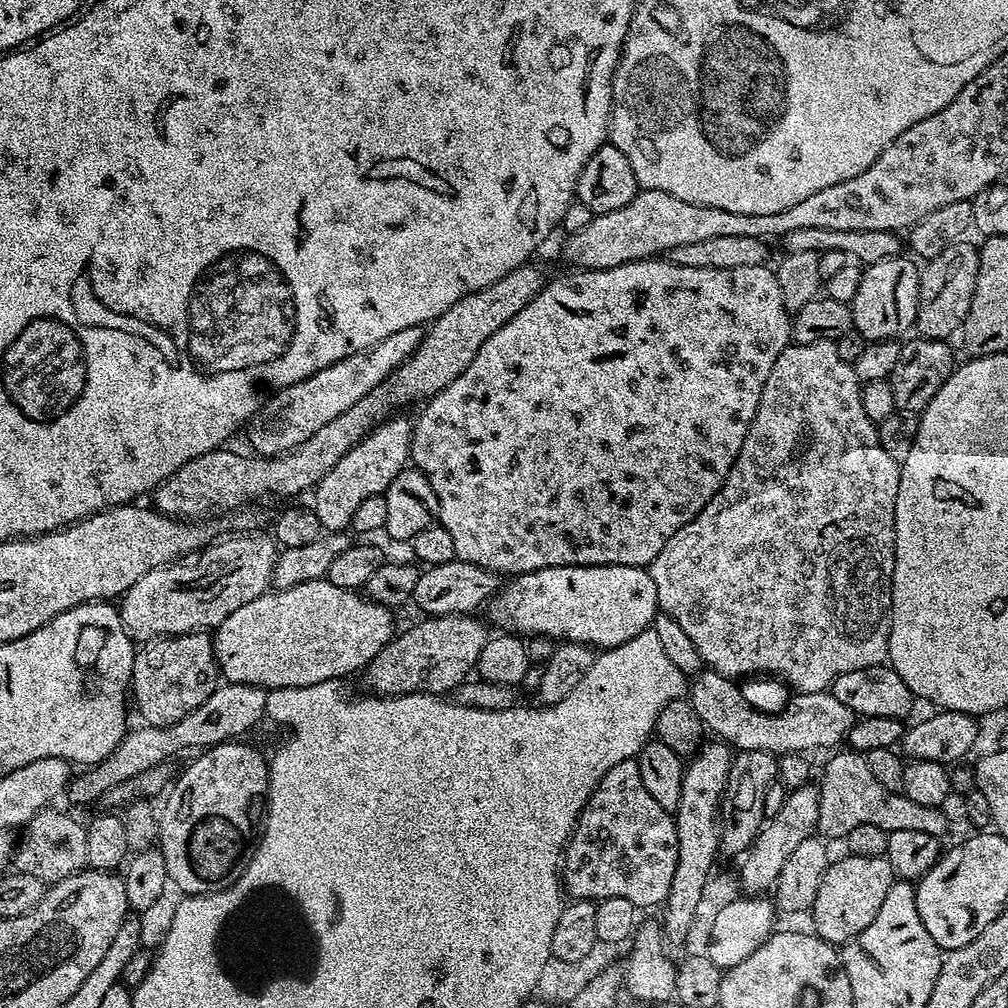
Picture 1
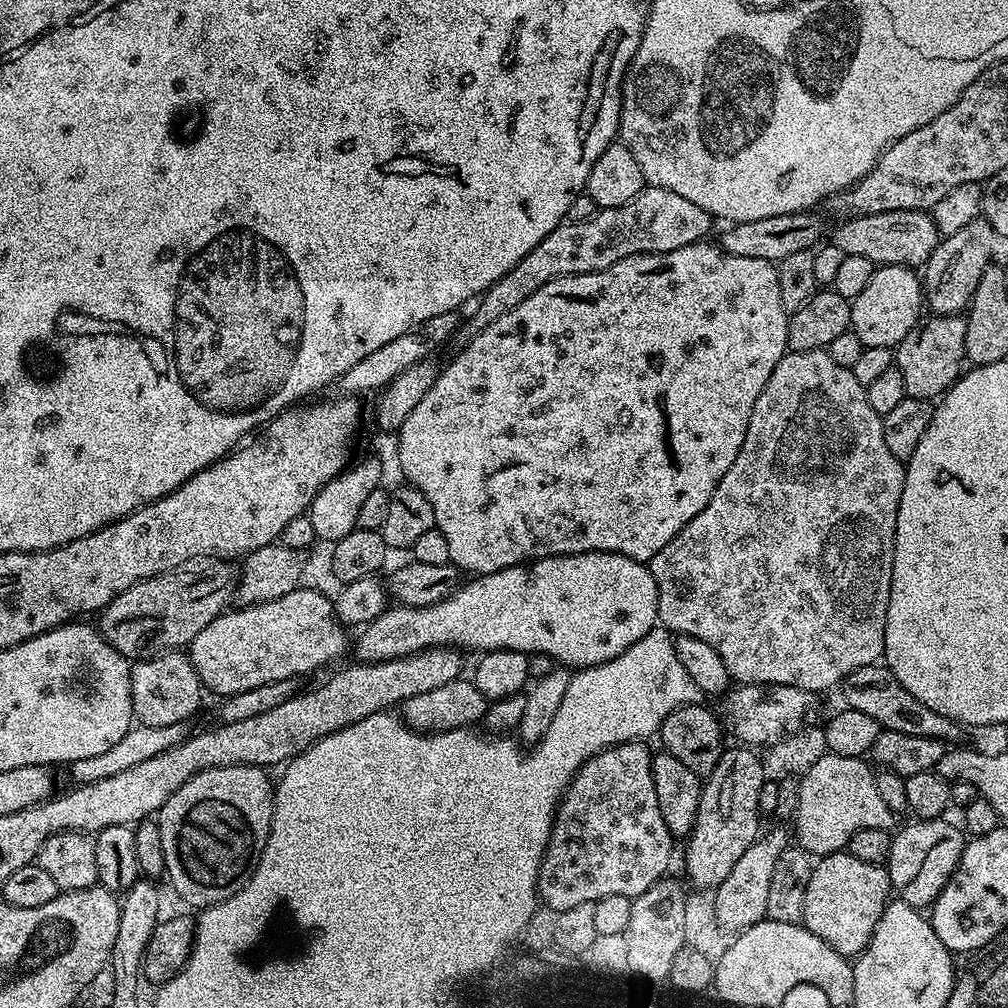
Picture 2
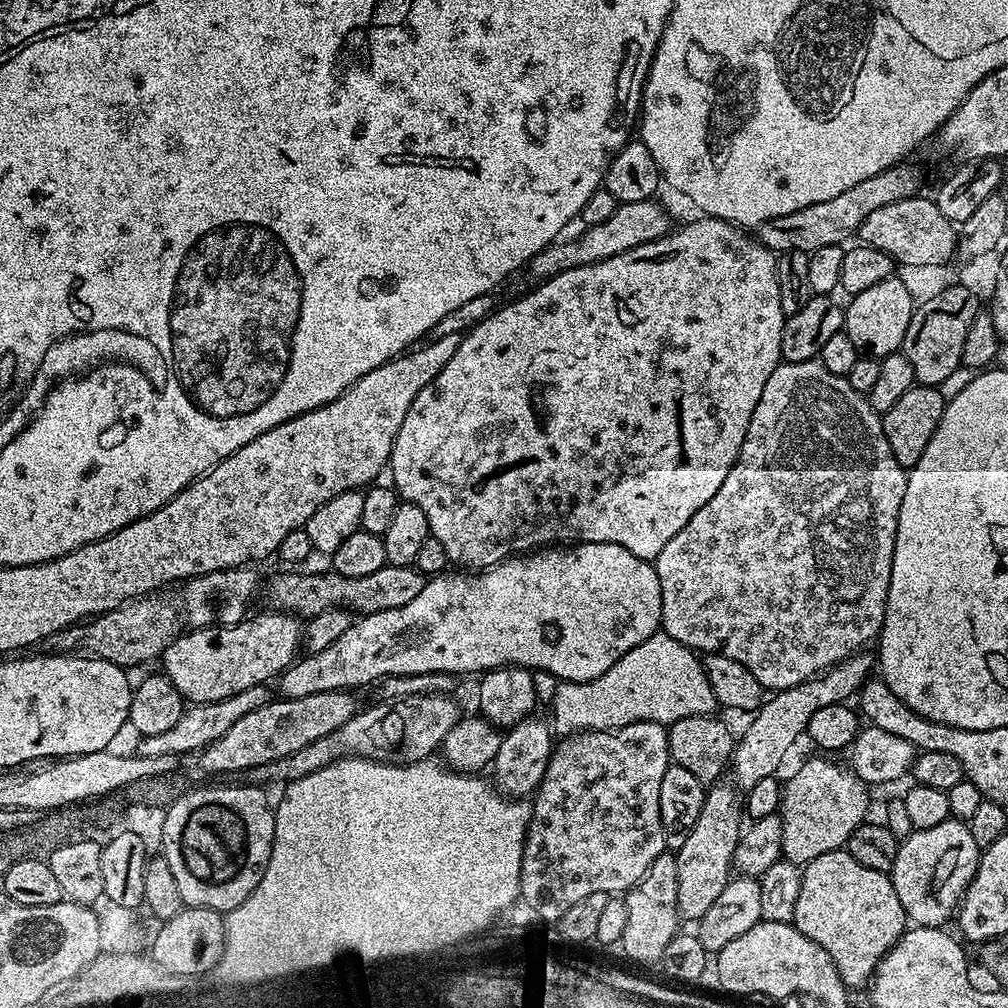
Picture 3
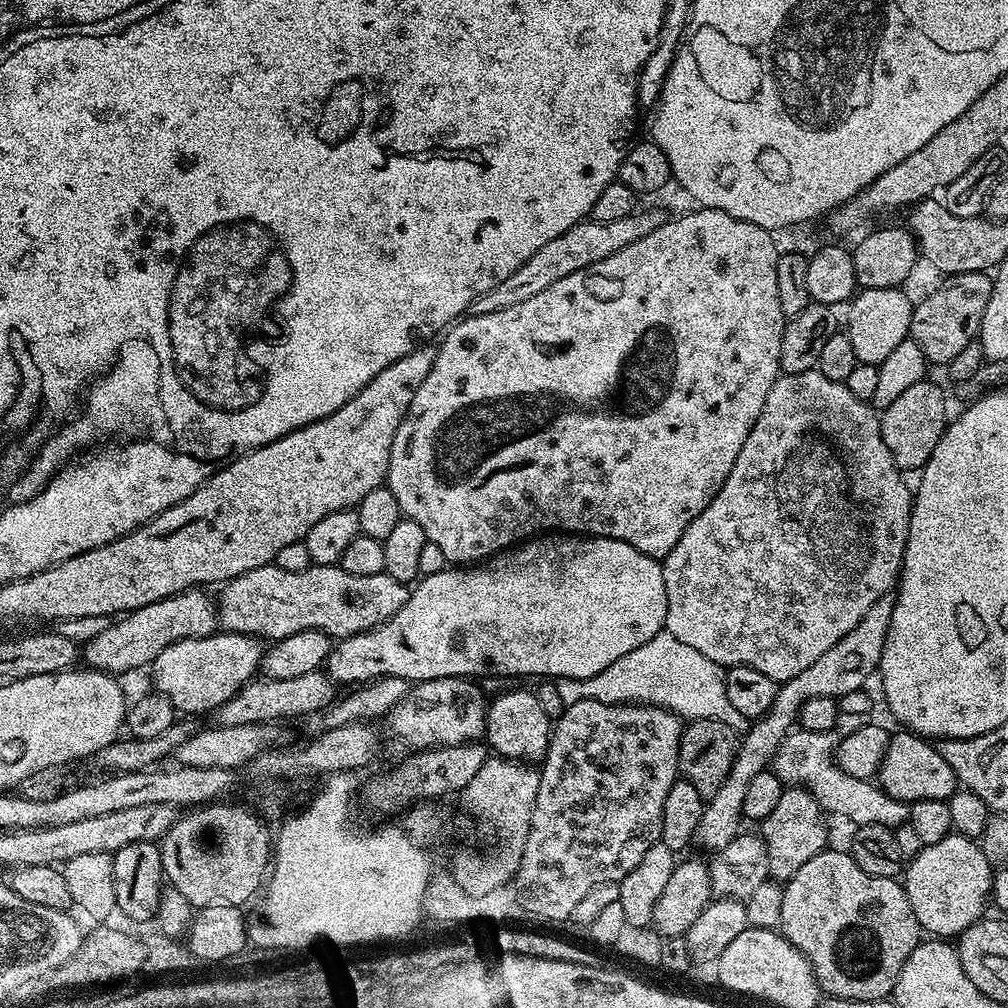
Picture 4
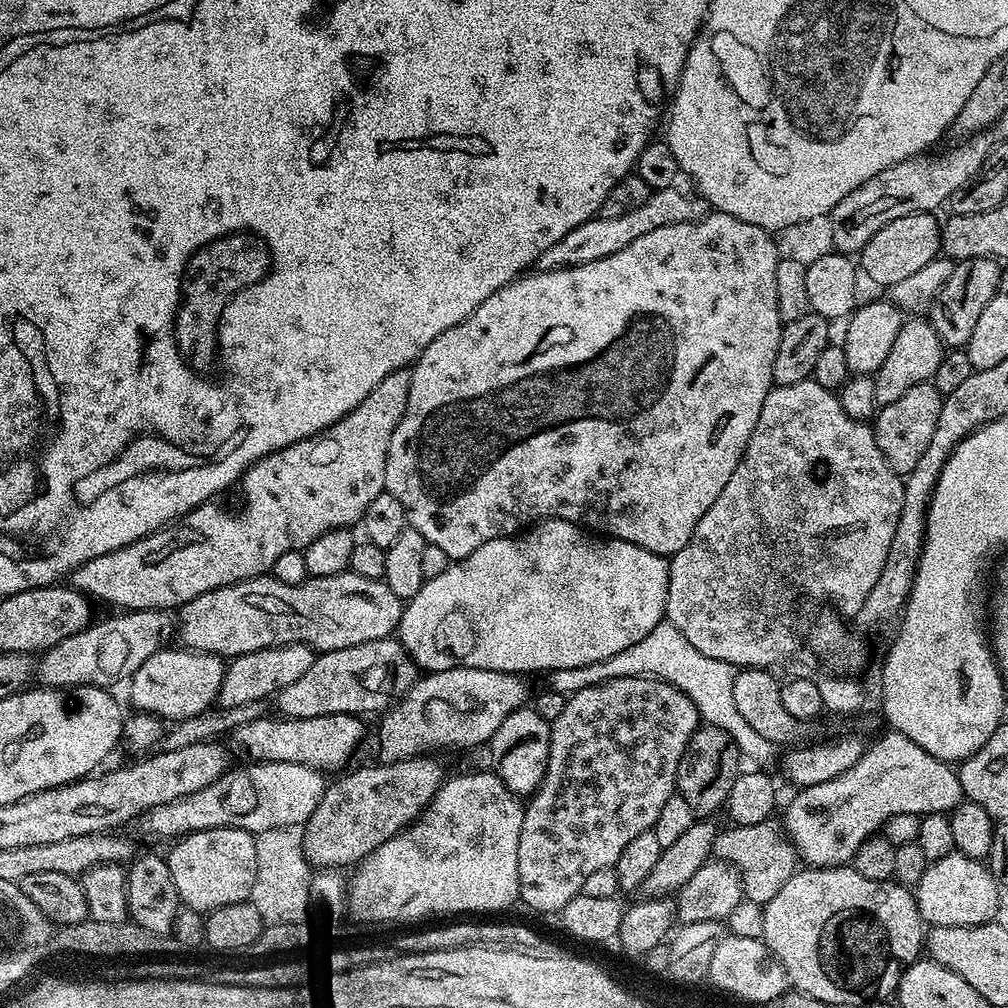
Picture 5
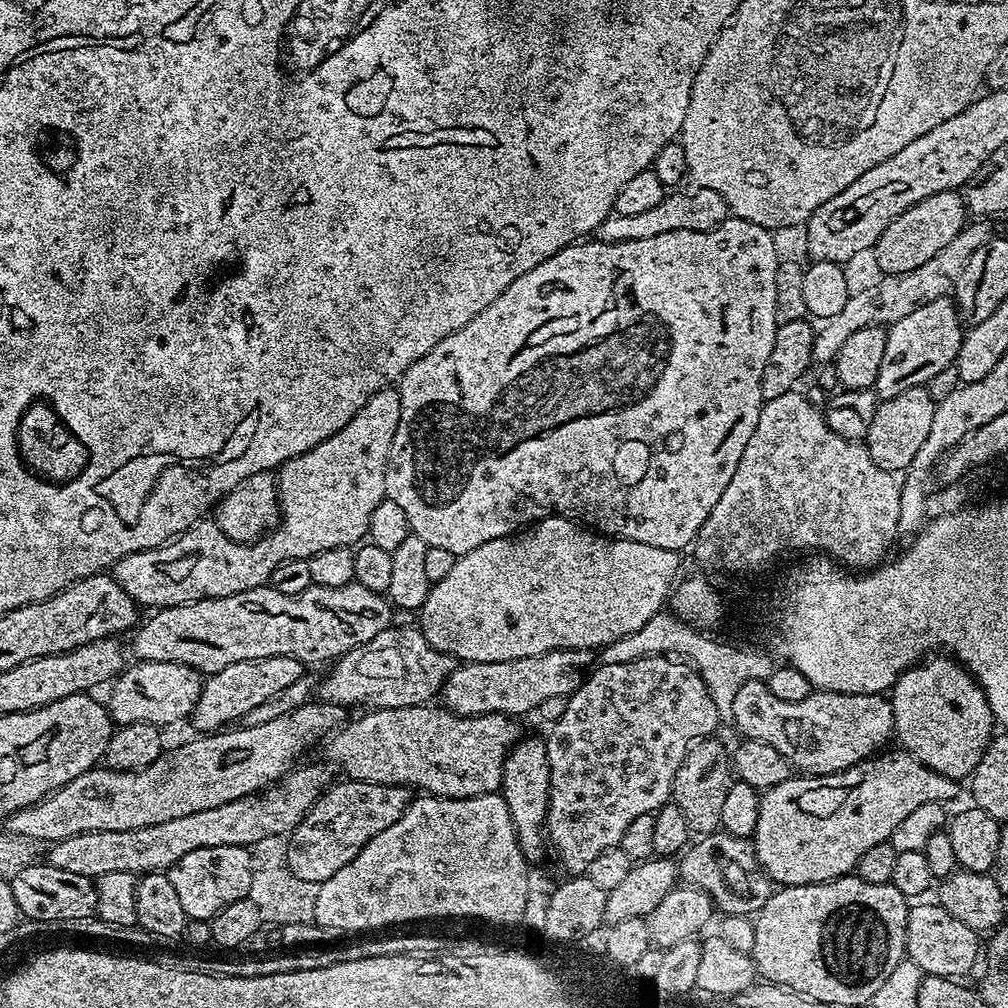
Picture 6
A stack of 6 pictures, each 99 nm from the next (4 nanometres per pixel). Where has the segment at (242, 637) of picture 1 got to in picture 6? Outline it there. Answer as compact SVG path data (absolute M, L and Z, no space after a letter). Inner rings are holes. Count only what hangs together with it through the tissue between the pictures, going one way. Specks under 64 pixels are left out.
M141 660L125 667L111 685L112 693L106 699L108 715L113 725L146 722L157 726L176 724L179 720L187 721L200 697L204 685L201 673L190 666L174 662L150 662Z

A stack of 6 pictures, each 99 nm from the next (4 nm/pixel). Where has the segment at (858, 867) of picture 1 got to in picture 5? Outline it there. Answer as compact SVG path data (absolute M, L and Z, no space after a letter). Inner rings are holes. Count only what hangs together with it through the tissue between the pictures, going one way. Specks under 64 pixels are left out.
M851 866L801 867L789 878L786 886L782 886L782 890L778 890L778 894L774 894L774 898L770 898L770 902L763 905L763 909L764 935L762 939L764 945L772 951L772 955L784 968L784 973L788 975L791 987L797 992L806 992L810 998L818 998L818 1002L826 1002L830 1006L836 1006L836 1004L868 1004L871 1000L886 999L891 992L893 995L899 989L900 975L904 973L905 967L916 963L926 944L926 925L920 916L915 895L905 885L896 883L895 879L871 880L870 878L862 878L862 874L858 874L858 870Z

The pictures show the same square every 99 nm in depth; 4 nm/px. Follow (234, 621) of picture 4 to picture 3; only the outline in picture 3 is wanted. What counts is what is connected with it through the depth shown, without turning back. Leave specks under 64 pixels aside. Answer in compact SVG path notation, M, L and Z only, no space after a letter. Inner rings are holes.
M385 564L382 570L374 570L374 574L366 574L366 578L346 578L337 572L325 570L321 576L299 576L299 571L284 570L281 576L267 581L268 600L273 609L291 612L300 618L311 618L322 614L322 610L346 608L356 614L394 610L398 606L406 606L406 602L414 602L422 591L426 579L423 572L415 566L394 566Z

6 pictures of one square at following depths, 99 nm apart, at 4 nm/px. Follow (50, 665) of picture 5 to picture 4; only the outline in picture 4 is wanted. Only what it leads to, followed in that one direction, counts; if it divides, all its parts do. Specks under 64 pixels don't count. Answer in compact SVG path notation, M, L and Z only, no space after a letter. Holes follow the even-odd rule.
M203 587L187 588L185 592L150 602L150 606L142 606L136 612L127 613L112 622L117 624L89 638L88 645L82 648L83 663L95 671L109 674L132 672L135 668L147 669L158 658L158 654L166 650L166 646L213 635L218 628L218 604L204 592L207 591Z

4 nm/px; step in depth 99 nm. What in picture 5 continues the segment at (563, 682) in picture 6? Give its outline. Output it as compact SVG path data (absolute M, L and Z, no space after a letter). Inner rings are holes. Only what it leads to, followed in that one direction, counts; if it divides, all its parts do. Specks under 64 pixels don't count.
M455 668L454 670L442 670L441 672L429 672L427 674L421 675L414 686L410 686L410 690L405 692L403 696L399 697L393 703L392 707L387 709L383 713L382 719L384 719L384 756L382 756L383 763L392 764L395 760L411 760L413 756L422 756L425 754L435 753L435 748L476 748L479 744L487 745L489 741L491 741L492 735L498 730L498 726L502 726L502 721L506 718L510 718L510 714L514 714L514 710L518 710L519 708L525 707L529 703L530 700L530 692L528 696L528 684L523 675L514 673L514 672L499 672L498 670L478 670L477 668Z

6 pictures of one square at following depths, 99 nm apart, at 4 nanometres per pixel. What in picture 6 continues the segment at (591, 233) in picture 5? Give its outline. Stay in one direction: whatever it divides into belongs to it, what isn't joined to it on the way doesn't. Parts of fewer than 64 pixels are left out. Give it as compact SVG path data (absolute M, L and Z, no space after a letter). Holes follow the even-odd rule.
M699 186L693 189L693 192L669 191L662 198L662 202L658 202L658 206L653 206L643 214L621 216L613 214L606 217L596 228L595 239L602 242L626 242L638 238L655 238L658 234L670 234L670 230L709 232L728 219L730 215L728 207L722 194L718 194L718 190L706 190Z

